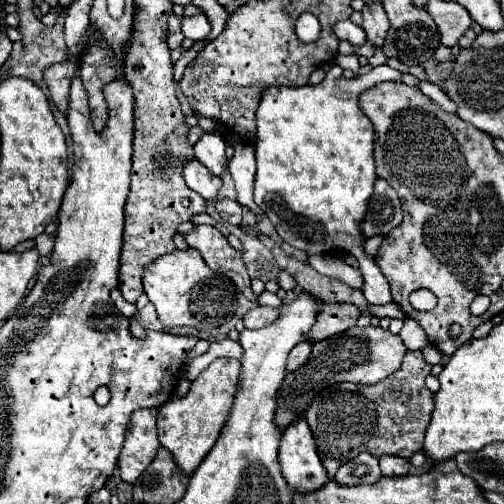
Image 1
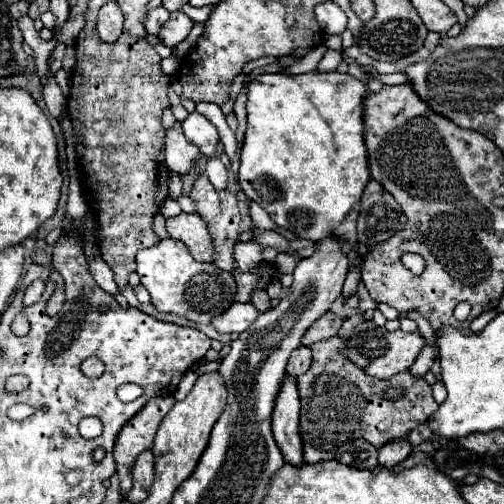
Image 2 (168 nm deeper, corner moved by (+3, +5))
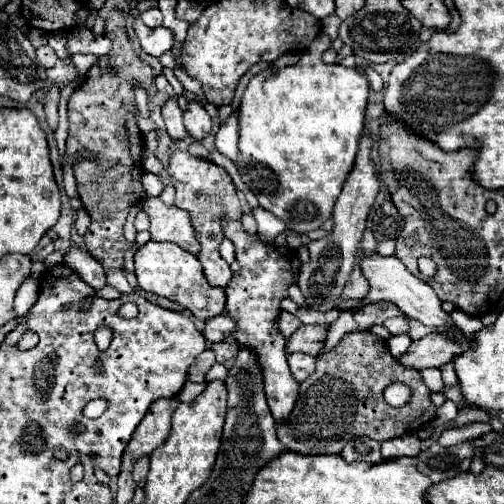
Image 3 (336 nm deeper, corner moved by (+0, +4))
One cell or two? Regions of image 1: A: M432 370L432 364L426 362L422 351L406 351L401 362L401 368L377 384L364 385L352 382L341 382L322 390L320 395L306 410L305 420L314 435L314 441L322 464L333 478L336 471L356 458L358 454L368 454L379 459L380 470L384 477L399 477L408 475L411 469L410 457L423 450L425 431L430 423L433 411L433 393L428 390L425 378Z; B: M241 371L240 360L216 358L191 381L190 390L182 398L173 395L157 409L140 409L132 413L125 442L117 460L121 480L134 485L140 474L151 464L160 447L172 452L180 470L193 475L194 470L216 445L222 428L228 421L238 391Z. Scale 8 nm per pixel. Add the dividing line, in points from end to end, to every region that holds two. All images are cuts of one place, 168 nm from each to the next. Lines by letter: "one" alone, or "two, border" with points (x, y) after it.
A: two, border (379, 459), (385, 454), (399, 455), (408, 459)
B: two, border (157, 409), (155, 421), (157, 438), (161, 446)

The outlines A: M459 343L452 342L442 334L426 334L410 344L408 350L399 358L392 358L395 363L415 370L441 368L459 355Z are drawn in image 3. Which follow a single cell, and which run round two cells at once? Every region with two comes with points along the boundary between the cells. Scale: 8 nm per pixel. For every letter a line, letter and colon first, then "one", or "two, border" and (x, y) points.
A: one

